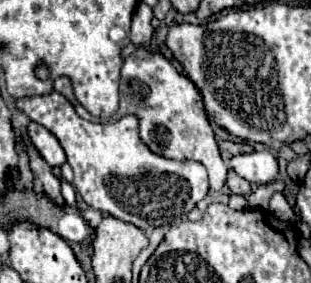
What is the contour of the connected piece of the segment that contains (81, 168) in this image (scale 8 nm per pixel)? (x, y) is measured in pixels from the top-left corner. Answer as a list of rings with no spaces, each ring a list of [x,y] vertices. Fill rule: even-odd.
[[[57,92],[19,98],[17,108],[57,136],[75,172],[73,184],[89,206],[107,210],[115,218],[135,224],[141,230],[173,224],[173,220],[189,214],[209,192],[205,166],[199,162],[173,162],[153,154],[139,138],[139,122],[135,116],[93,124],[83,120],[69,100]]]

